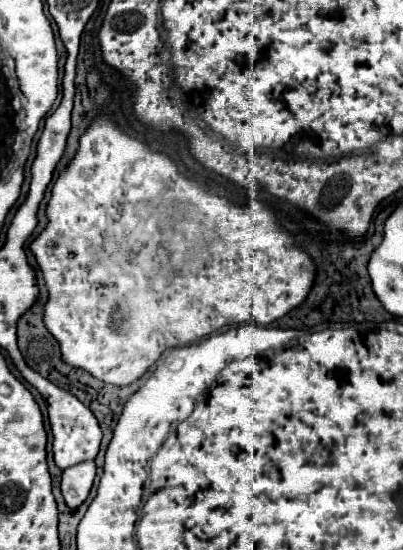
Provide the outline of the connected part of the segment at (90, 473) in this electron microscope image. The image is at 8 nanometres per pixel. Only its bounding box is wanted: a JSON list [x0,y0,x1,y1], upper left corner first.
[61,461,95,509]

